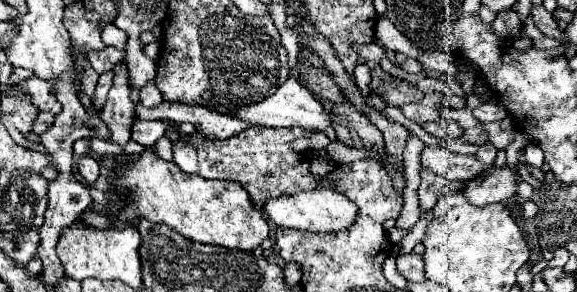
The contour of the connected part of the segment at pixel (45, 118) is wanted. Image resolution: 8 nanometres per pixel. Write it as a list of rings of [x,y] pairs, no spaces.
[[[39,112],[39,116],[33,120],[33,132],[37,134],[37,126],[40,126],[40,134],[42,134],[51,124],[53,124],[53,116],[49,112]]]

